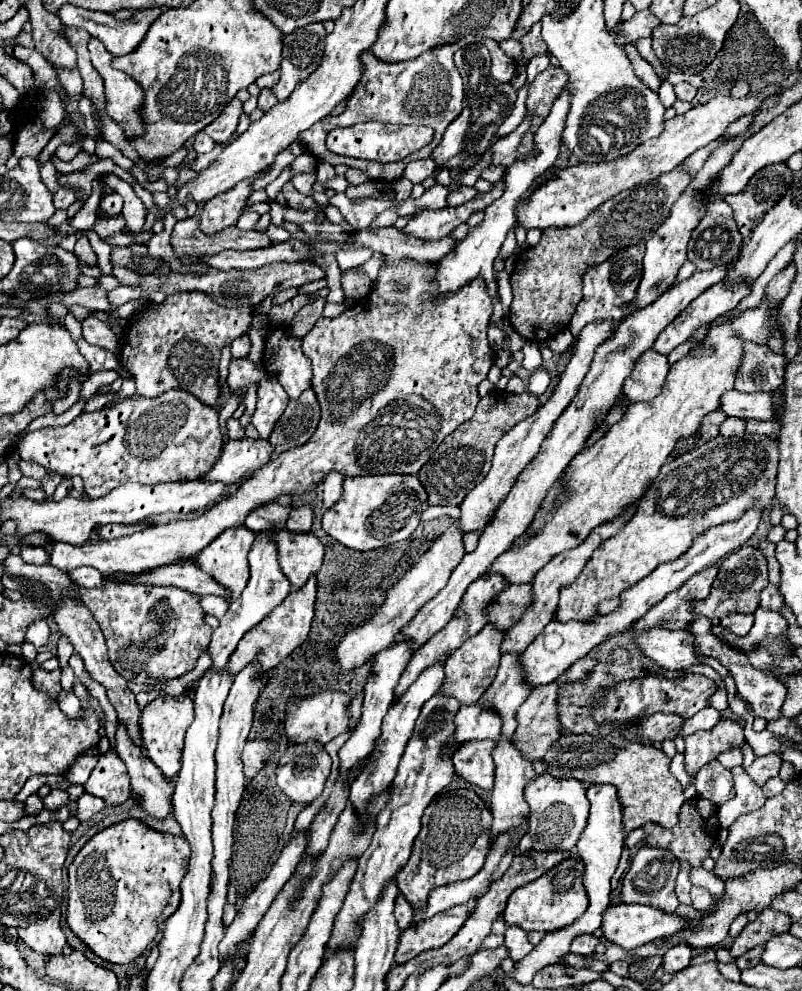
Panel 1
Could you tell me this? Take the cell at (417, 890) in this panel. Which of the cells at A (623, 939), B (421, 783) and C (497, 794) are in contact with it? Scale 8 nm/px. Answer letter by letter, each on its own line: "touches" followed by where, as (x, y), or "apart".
A: apart
B: touches (419, 830)
C: touches (491, 821)

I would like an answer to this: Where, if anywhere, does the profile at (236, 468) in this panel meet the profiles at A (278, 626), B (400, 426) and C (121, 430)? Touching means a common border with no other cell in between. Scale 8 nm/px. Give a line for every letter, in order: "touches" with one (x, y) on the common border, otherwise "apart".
A: apart
B: touches (257, 470)
C: touches (214, 463)

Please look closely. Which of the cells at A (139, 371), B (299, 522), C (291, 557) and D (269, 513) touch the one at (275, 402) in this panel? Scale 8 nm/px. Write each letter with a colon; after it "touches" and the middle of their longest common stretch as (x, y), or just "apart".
A: apart
B: apart
C: apart
D: apart

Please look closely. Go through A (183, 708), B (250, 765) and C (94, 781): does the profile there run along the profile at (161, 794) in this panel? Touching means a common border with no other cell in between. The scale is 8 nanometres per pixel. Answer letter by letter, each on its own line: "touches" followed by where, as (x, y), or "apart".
A: touches (155, 764)
B: apart
C: touches (126, 770)

